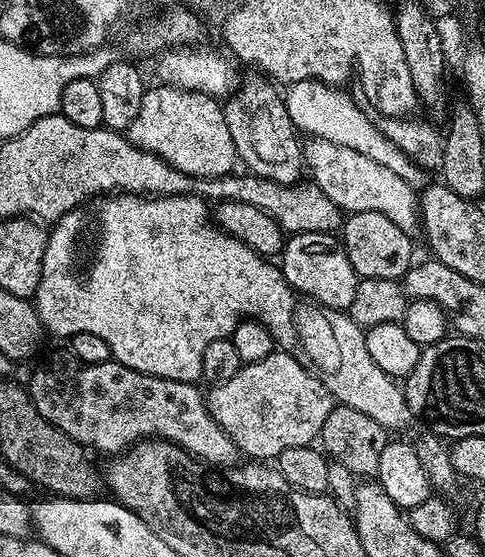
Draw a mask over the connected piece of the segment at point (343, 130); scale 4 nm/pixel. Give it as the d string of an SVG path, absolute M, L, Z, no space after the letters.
M297 81L284 90L287 115L293 120L293 127L302 134L319 139L331 139L331 143L339 143L343 147L351 147L351 151L360 151L367 159L375 159L375 163L383 163L390 171L395 171L407 183L414 187L430 184L431 177L426 170L415 164L411 158L399 149L390 139L385 138L373 121L365 118L365 113L345 94L341 87L324 85L321 81Z

